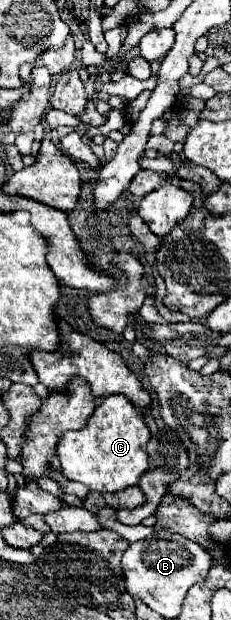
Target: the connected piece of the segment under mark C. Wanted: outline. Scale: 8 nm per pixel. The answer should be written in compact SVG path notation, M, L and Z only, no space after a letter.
M123 395L105 397L93 411L87 427L65 431L57 443L61 471L69 481L79 481L91 491L113 493L129 485L137 485L139 477L147 471L145 445L149 441L149 427L135 405Z

